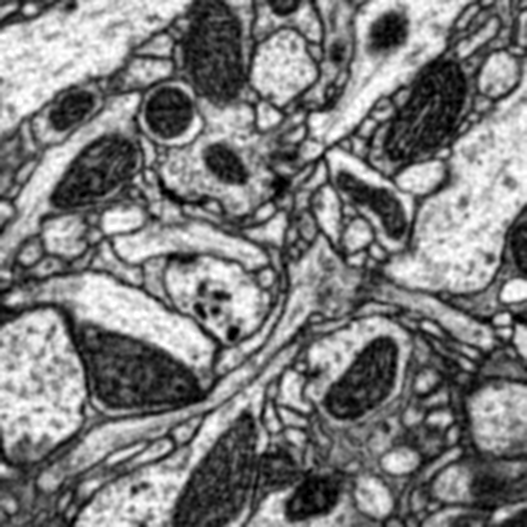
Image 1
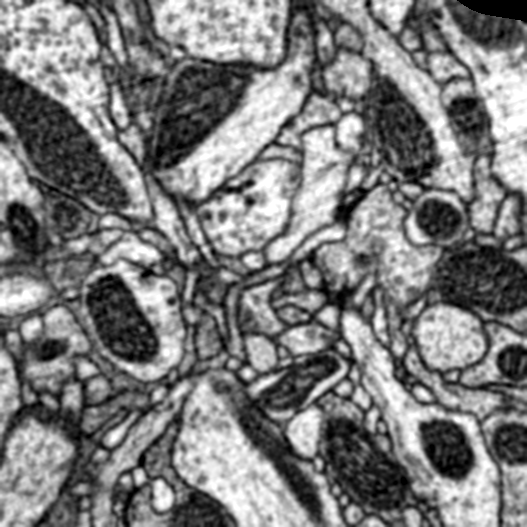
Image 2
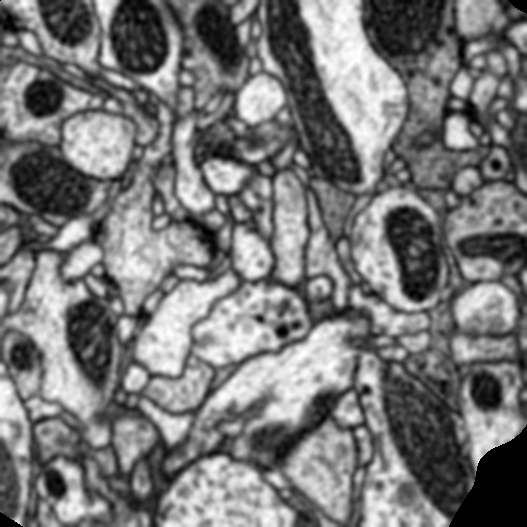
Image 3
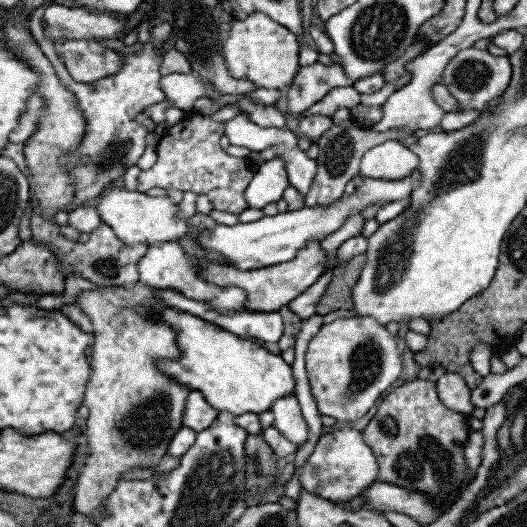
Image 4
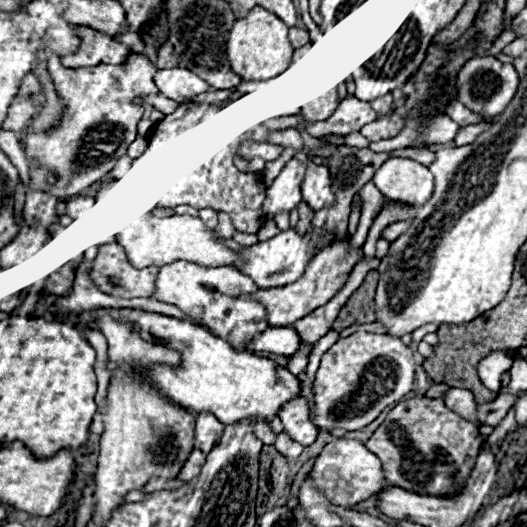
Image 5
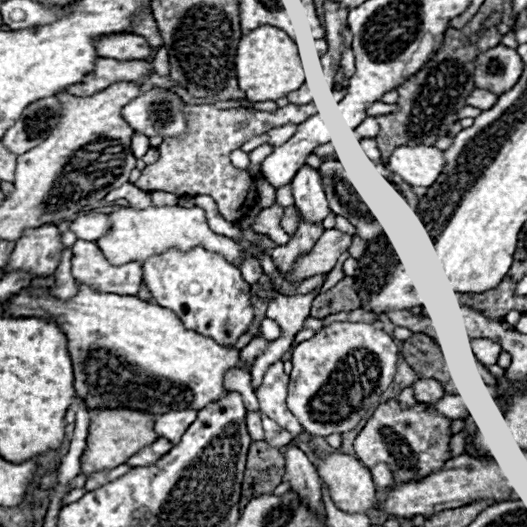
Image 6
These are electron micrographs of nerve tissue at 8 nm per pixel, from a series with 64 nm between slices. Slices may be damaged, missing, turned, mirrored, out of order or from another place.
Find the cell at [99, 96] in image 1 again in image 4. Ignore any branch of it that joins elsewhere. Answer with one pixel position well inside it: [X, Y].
[29, 120]

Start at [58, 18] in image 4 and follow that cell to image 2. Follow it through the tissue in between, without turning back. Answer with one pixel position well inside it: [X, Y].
[507, 223]

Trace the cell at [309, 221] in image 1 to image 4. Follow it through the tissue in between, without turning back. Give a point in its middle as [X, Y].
[294, 199]

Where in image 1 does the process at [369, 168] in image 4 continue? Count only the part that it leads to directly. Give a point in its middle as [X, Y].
[422, 178]

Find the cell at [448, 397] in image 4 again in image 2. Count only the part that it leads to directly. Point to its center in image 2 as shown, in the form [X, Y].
[96, 391]

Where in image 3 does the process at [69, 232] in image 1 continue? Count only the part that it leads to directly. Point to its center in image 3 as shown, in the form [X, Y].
[135, 437]

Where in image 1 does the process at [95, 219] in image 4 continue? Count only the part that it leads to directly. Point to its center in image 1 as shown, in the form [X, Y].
[119, 220]

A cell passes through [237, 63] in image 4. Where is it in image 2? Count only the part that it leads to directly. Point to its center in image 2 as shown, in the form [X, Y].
[451, 336]

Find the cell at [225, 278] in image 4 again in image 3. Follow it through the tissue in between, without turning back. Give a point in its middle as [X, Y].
[291, 234]

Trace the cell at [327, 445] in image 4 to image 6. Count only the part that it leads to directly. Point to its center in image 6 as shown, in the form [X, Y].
[350, 482]

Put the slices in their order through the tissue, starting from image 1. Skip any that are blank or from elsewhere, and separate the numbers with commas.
1, 2, 6, 3, 5, 4

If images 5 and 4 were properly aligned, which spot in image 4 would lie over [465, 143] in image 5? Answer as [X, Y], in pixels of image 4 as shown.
[454, 129]

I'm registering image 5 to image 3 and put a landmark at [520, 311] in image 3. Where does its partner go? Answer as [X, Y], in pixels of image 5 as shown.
[370, 505]

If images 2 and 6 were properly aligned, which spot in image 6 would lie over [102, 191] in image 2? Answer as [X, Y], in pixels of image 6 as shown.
[230, 444]

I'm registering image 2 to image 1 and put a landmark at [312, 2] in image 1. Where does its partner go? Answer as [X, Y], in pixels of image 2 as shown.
[499, 388]

